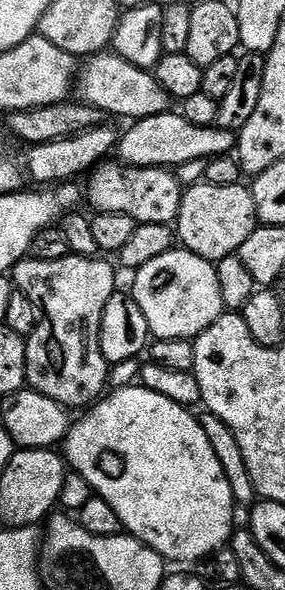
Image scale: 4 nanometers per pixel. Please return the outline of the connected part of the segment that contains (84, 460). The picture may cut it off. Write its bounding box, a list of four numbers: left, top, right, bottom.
[62,383,238,563]

